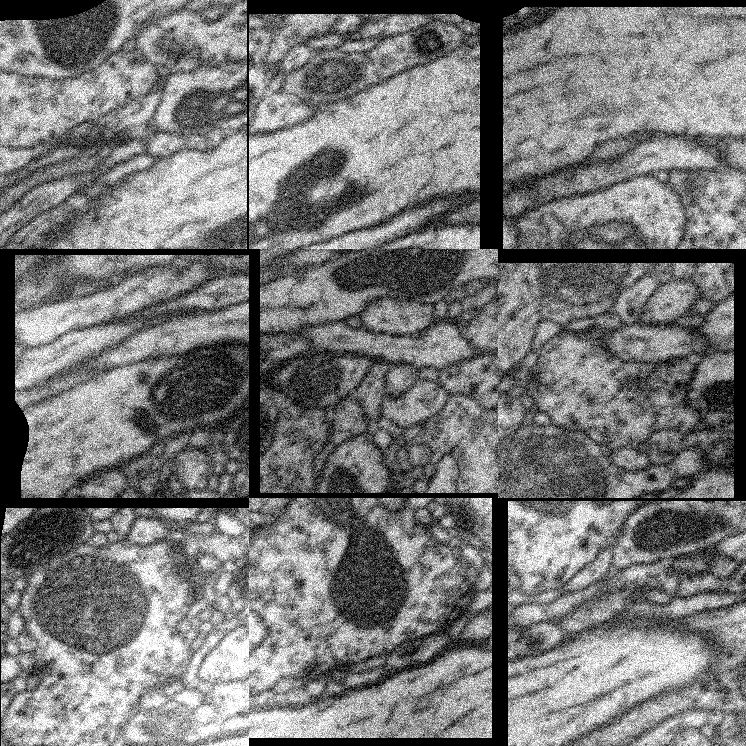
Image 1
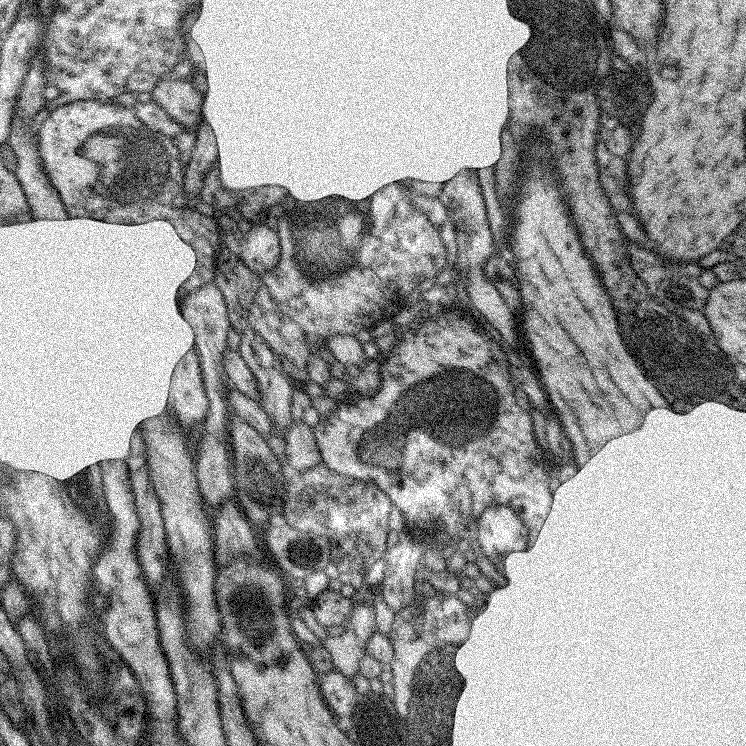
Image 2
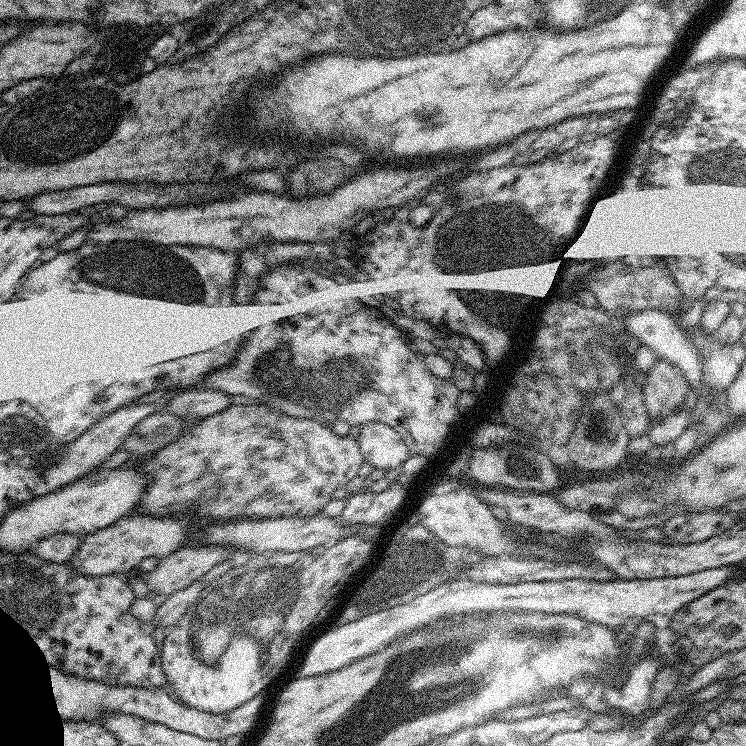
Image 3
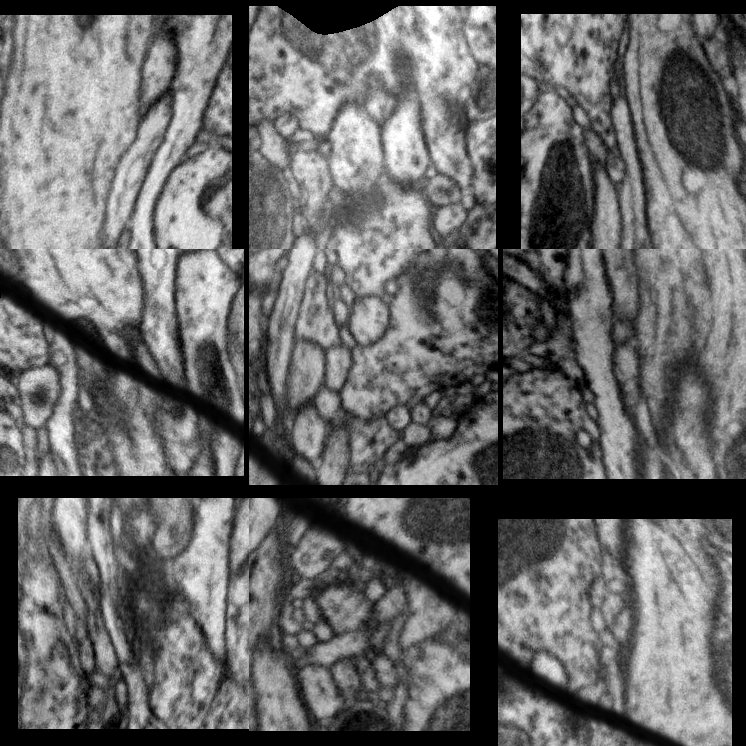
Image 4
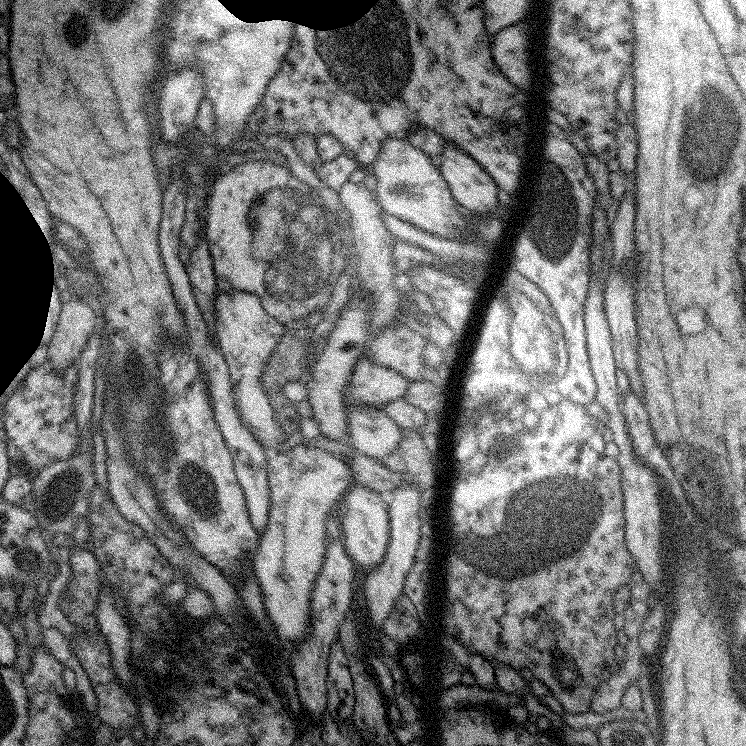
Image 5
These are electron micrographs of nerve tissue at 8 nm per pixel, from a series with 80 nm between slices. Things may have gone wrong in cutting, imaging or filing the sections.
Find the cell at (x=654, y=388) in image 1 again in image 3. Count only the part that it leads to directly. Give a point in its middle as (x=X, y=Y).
(x=245, y=460)

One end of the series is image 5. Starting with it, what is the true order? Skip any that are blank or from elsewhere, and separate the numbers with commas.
5, 4, 3, 2, 1

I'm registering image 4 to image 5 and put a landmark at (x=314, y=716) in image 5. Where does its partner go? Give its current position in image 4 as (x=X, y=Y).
(x=242, y=653)

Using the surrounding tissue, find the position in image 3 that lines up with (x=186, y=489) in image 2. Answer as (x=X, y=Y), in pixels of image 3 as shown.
(x=538, y=539)

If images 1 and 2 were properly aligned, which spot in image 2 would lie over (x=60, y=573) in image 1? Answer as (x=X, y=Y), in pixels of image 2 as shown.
(x=416, y=731)

